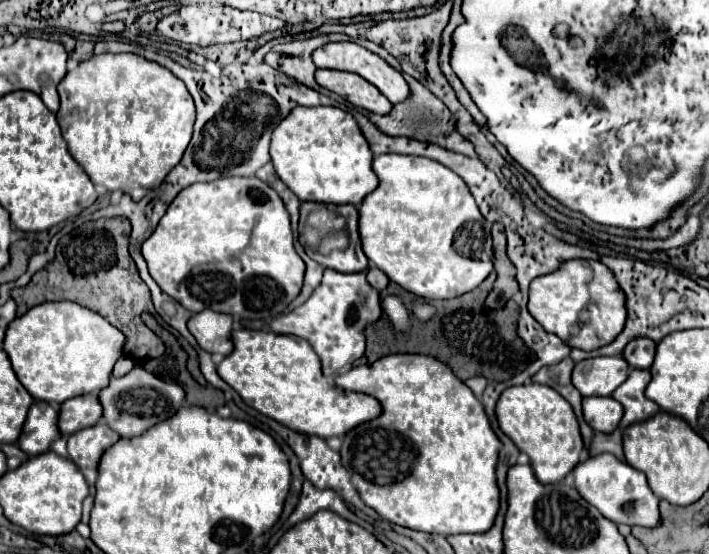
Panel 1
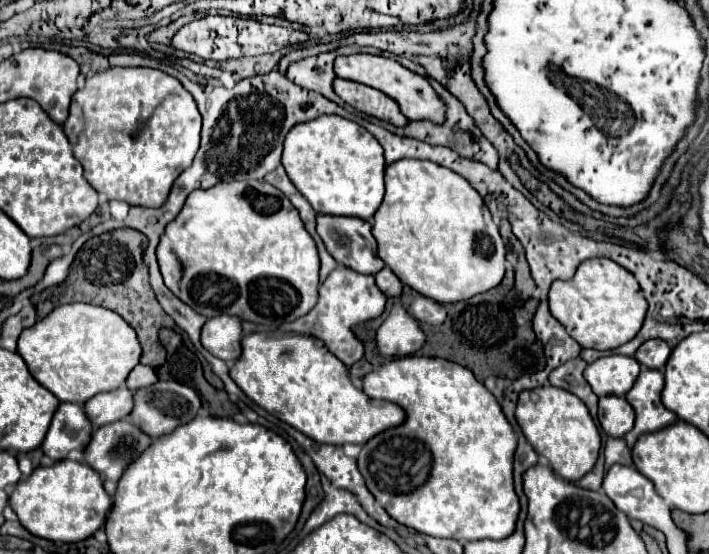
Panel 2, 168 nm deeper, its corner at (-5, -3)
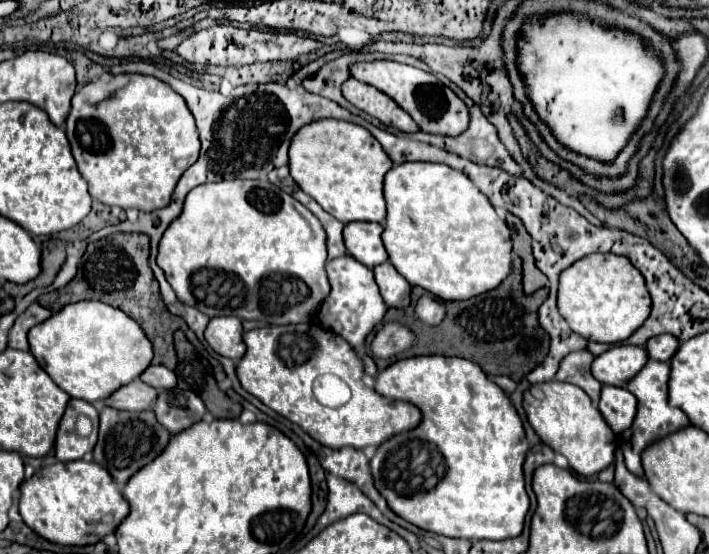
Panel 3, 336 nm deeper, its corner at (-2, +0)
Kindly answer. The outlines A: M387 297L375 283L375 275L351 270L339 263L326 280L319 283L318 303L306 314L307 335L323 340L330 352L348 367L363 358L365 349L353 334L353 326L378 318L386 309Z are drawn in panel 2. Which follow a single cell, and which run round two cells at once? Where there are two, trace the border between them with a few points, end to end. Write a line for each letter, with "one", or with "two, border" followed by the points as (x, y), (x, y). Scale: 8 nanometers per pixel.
A: one

